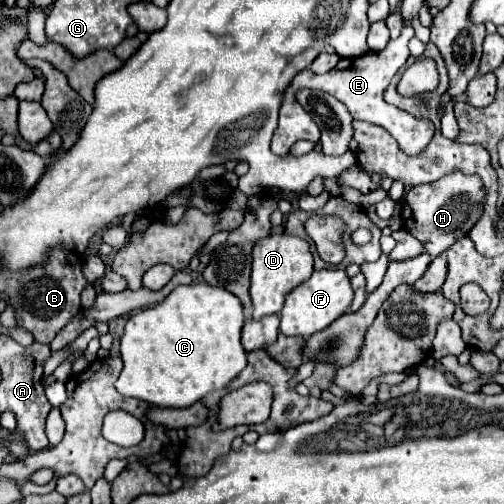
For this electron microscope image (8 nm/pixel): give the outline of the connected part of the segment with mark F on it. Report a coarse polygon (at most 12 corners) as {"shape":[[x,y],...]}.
{"shape":[[342,269],[314,271],[280,311],[284,335],[310,337],[352,303]]}

